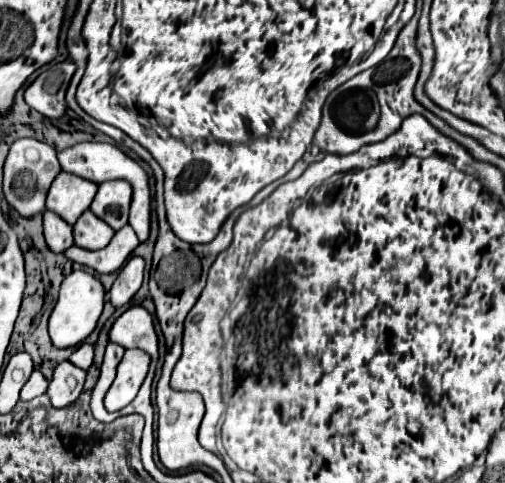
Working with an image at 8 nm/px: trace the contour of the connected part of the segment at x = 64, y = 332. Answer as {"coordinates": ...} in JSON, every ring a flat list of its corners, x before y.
{"coordinates":[[75,271,71,275,65,277,63,285,61,285,61,291,59,291,59,301,49,317,49,335,51,335,51,341,55,347,77,347,81,345,97,327,97,321,103,313,103,305,105,305,105,287,103,283,87,273,87,271]]}

